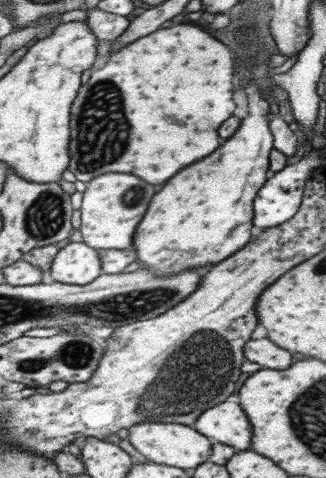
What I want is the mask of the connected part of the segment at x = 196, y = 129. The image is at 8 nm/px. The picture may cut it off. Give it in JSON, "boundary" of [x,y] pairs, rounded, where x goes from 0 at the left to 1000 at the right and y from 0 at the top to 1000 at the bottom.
{"boundary":[[[555,50],[555,54],[531,54],[531,59],[506,59],[506,63],[482,63],[445,79],[426,79],[420,88],[383,96],[365,113],[347,113],[334,121],[334,134],[322,134],[310,146],[285,151],[279,167],[245,186],[230,218],[221,226],[221,295],[215,301],[215,337],[212,356],[227,364],[233,377],[258,383],[279,381],[301,366],[328,364],[328,360],[420,364],[433,372],[445,372],[445,381],[457,385],[506,385],[512,377],[525,377],[537,364],[549,364],[561,351],[586,347],[592,339],[653,322],[672,305],[678,305],[678,285],[672,285],[672,268],[684,264],[690,251],[702,251],[721,230],[721,117],[709,109],[702,96],[690,96],[684,88],[660,84],[647,71],[635,71],[623,59],[595,50]]]}

